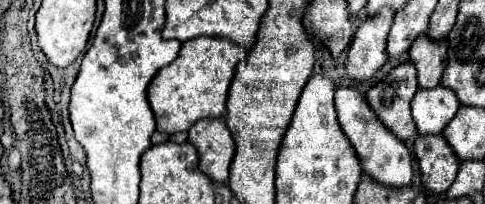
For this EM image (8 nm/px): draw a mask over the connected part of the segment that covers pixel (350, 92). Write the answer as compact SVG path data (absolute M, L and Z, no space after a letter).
M339 87L335 91L335 109L339 115L341 129L349 137L351 145L355 147L355 153L363 165L363 171L371 175L375 181L391 187L405 187L411 183L413 175L413 165L411 165L411 153L409 147L395 137L381 119L371 111L367 97L359 93L355 87Z

